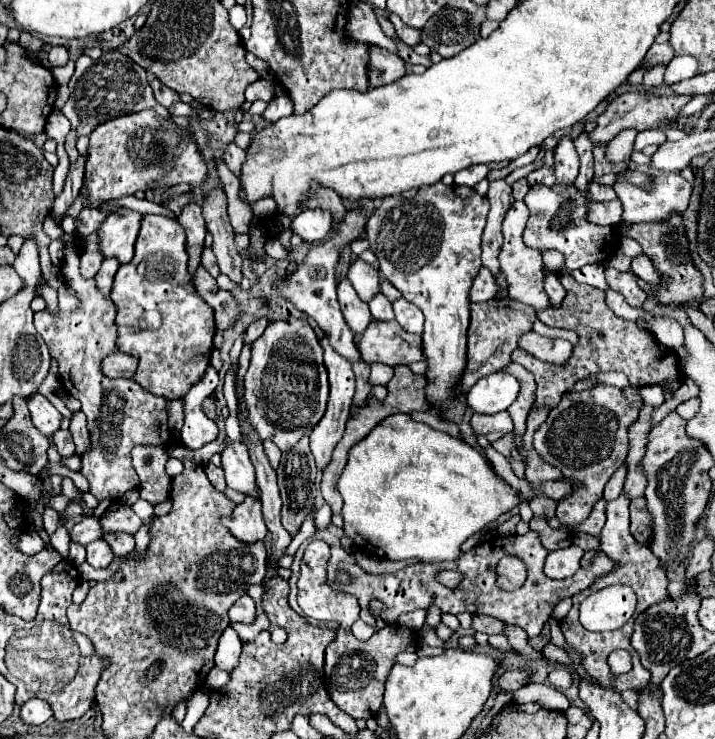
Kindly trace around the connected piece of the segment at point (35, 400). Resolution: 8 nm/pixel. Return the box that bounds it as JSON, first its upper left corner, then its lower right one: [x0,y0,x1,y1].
[27,393,63,435]

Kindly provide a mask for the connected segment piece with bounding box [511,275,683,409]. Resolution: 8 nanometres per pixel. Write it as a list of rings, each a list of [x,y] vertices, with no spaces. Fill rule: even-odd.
[[[559,275],[561,285],[565,287],[567,295],[563,299],[563,305],[559,309],[547,308],[537,313],[540,321],[547,327],[559,327],[575,331],[579,337],[579,343],[573,345],[573,353],[567,359],[565,365],[553,365],[535,357],[523,357],[521,349],[515,349],[511,359],[519,365],[523,365],[527,371],[535,375],[537,381],[537,403],[535,405],[549,405],[551,409],[557,405],[559,397],[565,393],[565,387],[573,387],[575,381],[589,377],[591,373],[599,371],[621,371],[629,377],[629,383],[635,387],[645,385],[659,385],[667,387],[671,391],[679,389],[683,383],[683,377],[677,373],[679,357],[675,351],[663,347],[649,331],[639,329],[633,321],[623,321],[617,317],[605,303],[605,293],[591,287],[577,283],[571,275]]]

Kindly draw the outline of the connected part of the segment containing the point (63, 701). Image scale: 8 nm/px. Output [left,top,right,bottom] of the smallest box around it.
[47,633,109,722]

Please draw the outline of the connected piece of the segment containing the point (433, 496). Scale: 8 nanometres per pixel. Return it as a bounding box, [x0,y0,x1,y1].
[337,413,577,561]

